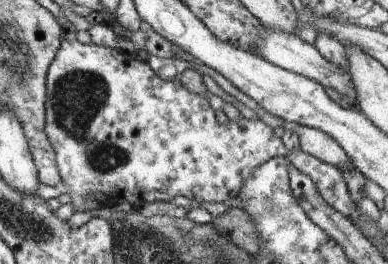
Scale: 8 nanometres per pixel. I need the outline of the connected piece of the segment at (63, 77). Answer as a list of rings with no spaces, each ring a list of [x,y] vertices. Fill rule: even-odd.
[[[66,30],[47,72],[44,133],[55,152],[61,188],[70,194],[71,205],[77,209],[76,212],[86,212],[84,202],[96,200],[98,193],[103,195],[104,204],[113,206],[123,199],[135,200],[142,205],[156,201],[169,202],[175,196],[187,197],[192,202],[223,203],[239,195],[243,182],[253,174],[253,168],[275,156],[288,158],[295,168],[305,172],[315,182],[325,202],[341,214],[353,216],[353,212],[359,209],[359,204],[349,195],[341,170],[306,154],[302,149],[289,152],[282,138],[260,119],[230,121],[227,126],[219,124],[209,100],[189,92],[180,80],[163,80],[147,61],[140,61],[135,53],[81,44],[75,33]]]

